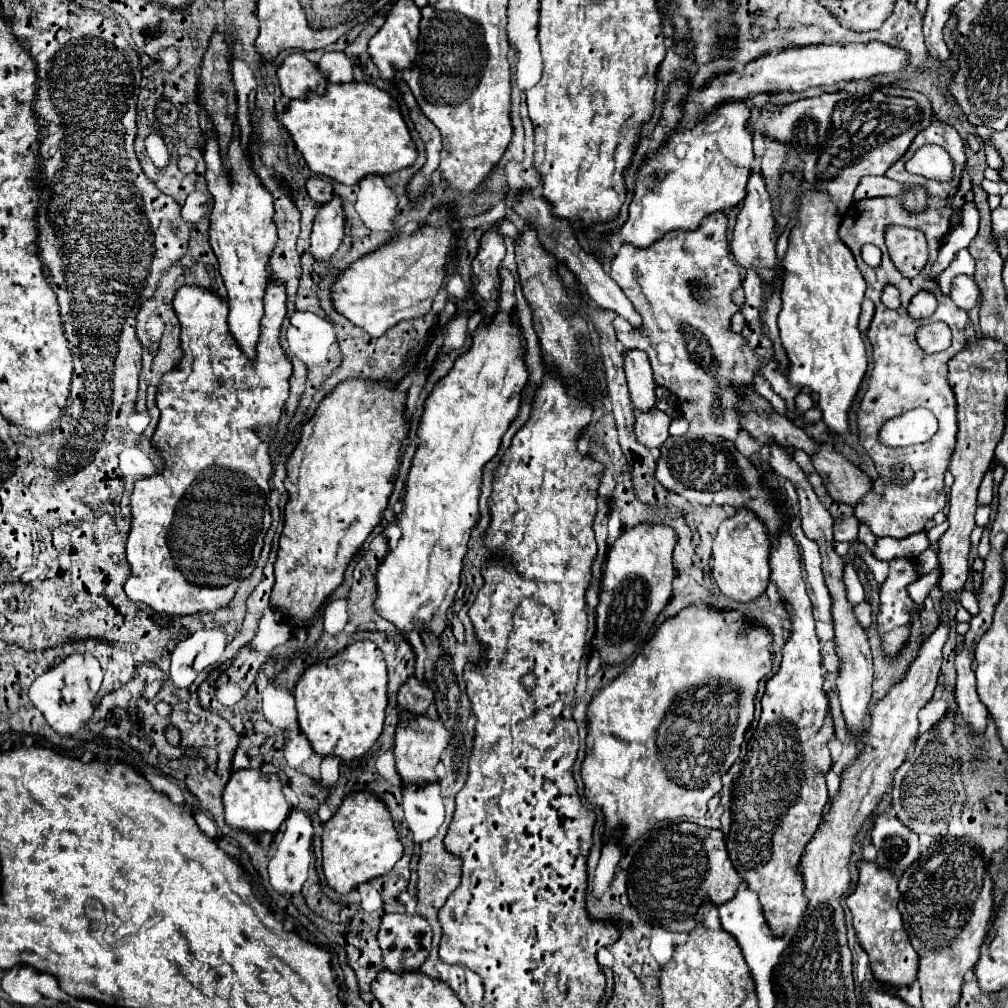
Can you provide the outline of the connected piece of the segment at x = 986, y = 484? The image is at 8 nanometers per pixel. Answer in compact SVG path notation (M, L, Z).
M990 468L982 480L978 490L977 505L991 505L993 499L993 469Z

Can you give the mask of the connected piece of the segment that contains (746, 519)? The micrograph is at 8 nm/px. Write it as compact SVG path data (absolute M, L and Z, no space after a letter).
M737 510L735 516L721 522L713 540L713 578L721 592L737 602L749 602L765 592L769 582L771 542L763 522L749 510Z

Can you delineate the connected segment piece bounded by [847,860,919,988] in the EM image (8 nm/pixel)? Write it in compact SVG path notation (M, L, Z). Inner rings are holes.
M861 860L857 868L859 868L859 882L855 890L847 896L847 906L853 914L853 926L859 936L859 944L869 954L871 970L877 982L885 986L899 988L903 984L911 984L917 976L919 958L909 942L909 936L903 928L901 914L897 910L899 896L901 896L897 890L897 880L887 868L879 866L877 862Z

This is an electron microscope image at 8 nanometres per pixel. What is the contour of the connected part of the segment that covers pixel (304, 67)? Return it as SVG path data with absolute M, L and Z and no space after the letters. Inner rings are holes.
M301 52L289 54L281 68L277 70L277 78L281 84L281 92L291 98L307 98L311 92L315 94L325 94L327 80L321 76L315 64L311 64Z

